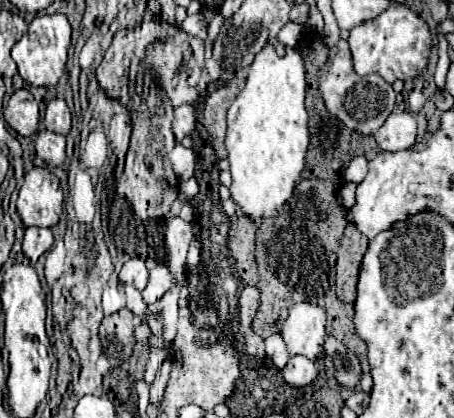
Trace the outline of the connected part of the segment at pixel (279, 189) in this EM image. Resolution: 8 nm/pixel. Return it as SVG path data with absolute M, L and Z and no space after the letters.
M269 41L255 55L249 65L247 79L243 91L231 103L227 111L227 151L231 163L231 199L241 205L243 213L255 221L265 217L273 217L279 209L289 201L295 189L295 181L301 179L301 171L305 167L305 153L309 145L309 129L307 129L307 111L305 111L305 63L297 49L287 47L285 55L275 51L275 43Z

